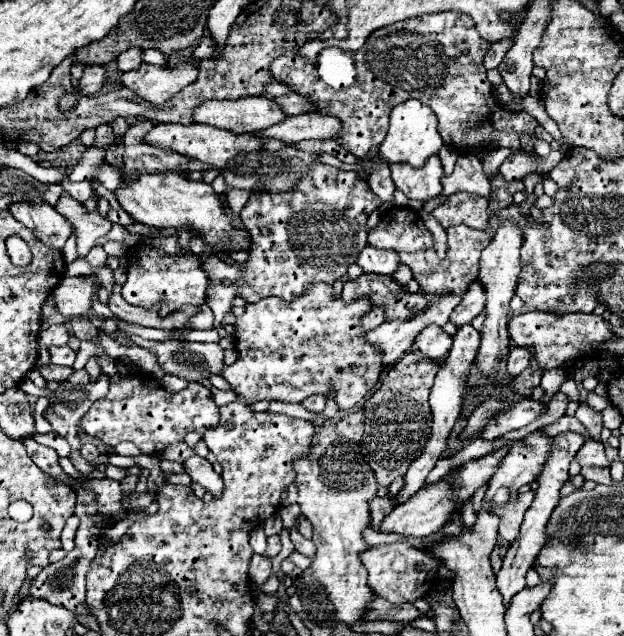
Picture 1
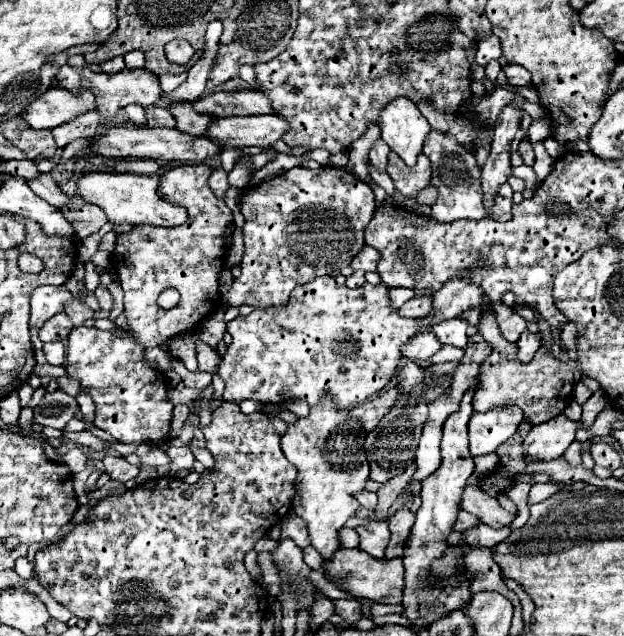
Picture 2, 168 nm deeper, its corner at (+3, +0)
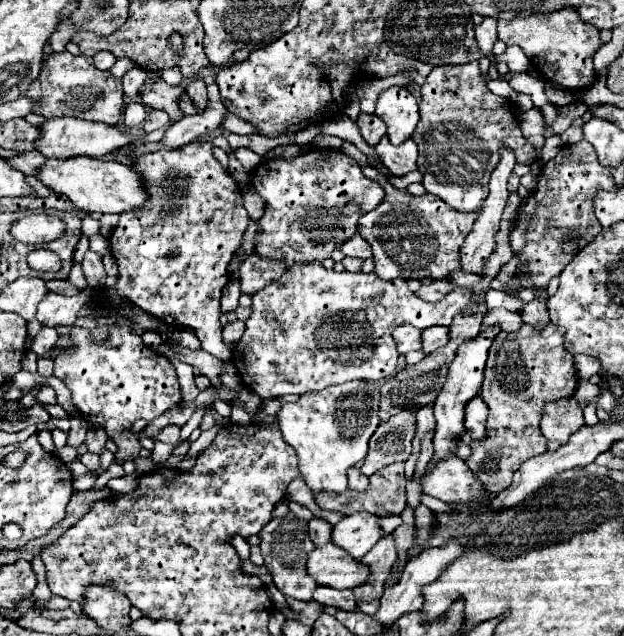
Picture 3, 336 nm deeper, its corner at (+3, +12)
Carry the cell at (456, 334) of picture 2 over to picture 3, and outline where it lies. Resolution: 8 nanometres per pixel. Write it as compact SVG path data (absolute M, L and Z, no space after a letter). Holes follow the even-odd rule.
M433 326L423 330L423 352L431 354L433 350L449 342L449 326Z

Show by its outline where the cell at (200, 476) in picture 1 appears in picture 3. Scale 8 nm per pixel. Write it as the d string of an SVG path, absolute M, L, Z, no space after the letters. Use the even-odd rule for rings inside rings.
M165 426L157 436L155 440L161 440L161 442L167 442L167 444L173 444L173 446L179 446L181 444L181 434L179 434L179 426Z

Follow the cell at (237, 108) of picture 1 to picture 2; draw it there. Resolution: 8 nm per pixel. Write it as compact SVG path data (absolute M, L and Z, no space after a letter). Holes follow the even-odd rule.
M173 102L169 104L169 112L175 118L175 130L183 132L183 134L191 134L191 136L201 136L207 128L209 122L213 122L213 118L205 116L205 114L195 114L191 104L185 102Z

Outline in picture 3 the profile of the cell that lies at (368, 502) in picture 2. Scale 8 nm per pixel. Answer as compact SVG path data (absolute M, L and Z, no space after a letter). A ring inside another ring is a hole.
M351 468L347 472L347 476L349 476L349 488L351 490L365 490L365 488L369 488L369 478L365 474L361 474L357 468Z

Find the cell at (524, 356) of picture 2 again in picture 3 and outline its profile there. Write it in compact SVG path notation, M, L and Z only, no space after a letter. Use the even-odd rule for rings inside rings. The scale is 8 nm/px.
M533 300L523 306L521 318L525 324L533 326L537 332L549 324L549 314L547 314L547 304L543 300Z

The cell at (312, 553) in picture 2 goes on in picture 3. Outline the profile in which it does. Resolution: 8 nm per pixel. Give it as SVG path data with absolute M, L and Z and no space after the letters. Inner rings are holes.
M313 518L309 522L309 536L311 536L315 546L327 544L331 540L331 530L333 530L333 526L321 518Z

